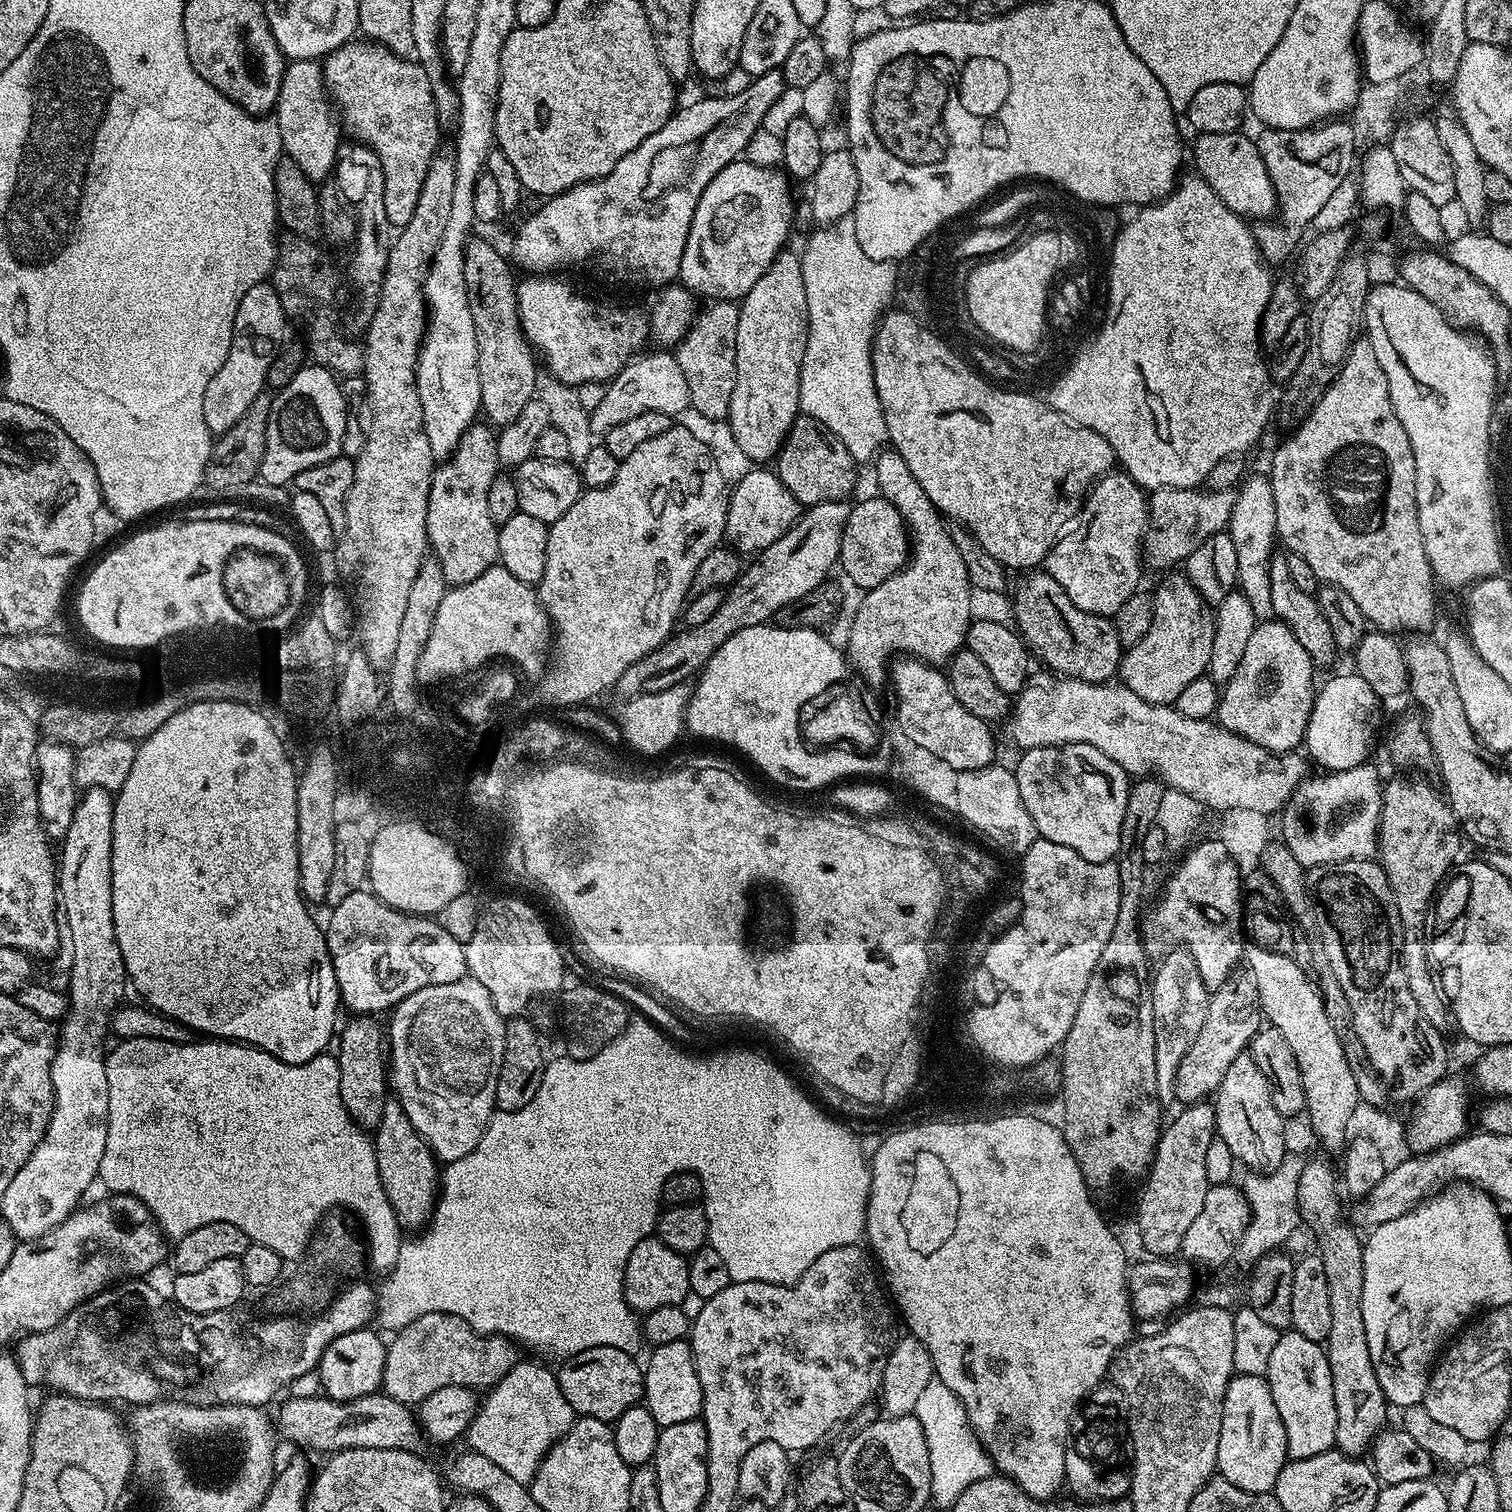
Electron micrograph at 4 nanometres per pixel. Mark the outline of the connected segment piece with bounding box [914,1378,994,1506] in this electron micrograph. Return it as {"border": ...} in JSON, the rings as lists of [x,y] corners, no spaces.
{"border":[[[933,1378],[922,1390],[914,1415],[922,1422],[922,1434],[926,1434],[926,1446],[930,1450],[931,1503],[950,1506],[968,1486],[982,1482],[993,1475],[994,1465],[976,1432],[968,1423],[968,1411],[962,1402],[942,1381]]]}

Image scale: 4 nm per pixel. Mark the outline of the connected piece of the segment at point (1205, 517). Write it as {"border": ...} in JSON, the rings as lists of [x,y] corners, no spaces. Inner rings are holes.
{"border":[[[1154,488],[1148,496],[1148,526],[1142,541],[1142,560],[1152,568],[1172,570],[1183,565],[1206,538],[1225,531],[1236,492],[1198,488]],[[1176,564],[1176,565],[1175,565]]]}

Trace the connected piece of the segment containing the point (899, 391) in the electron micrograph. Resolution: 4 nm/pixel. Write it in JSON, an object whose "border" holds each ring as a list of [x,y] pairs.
{"border":[[[889,315],[888,320],[880,321],[876,325],[876,337],[872,340],[872,369],[874,370],[874,386],[878,390],[878,402],[882,402],[882,414],[886,418],[886,430],[891,447],[902,458],[906,458],[906,466],[910,466],[910,474],[918,478],[922,490],[926,490],[926,498],[934,502],[934,506],[940,511],[940,515],[949,521],[967,528],[968,533],[974,537],[986,550],[986,554],[994,554],[994,558],[1003,564],[1005,569],[1024,568],[1020,570],[1032,570],[1043,565],[1048,559],[1048,552],[1052,545],[1060,539],[1065,531],[1068,519],[1081,511],[1082,505],[1092,487],[1101,476],[1113,471],[1117,463],[1114,450],[1102,434],[1094,434],[1094,430],[1079,427],[1059,416],[1051,406],[1043,399],[1040,400],[1031,391],[1022,396],[1018,390],[994,389],[985,387],[976,377],[969,375],[960,363],[948,355],[941,344],[936,344],[932,336],[920,331],[916,324],[912,323],[908,316]]]}

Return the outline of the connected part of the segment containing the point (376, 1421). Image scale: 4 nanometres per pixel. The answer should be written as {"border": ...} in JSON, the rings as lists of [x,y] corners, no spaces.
{"border":[[[383,1394],[363,1396],[357,1400],[331,1400],[329,1396],[296,1396],[280,1408],[274,1424],[292,1444],[301,1444],[301,1449],[313,1448],[316,1452],[331,1454],[347,1448],[401,1448],[403,1452],[419,1453],[420,1447],[426,1444],[426,1437],[418,1423],[418,1416],[409,1405],[398,1402]]]}

